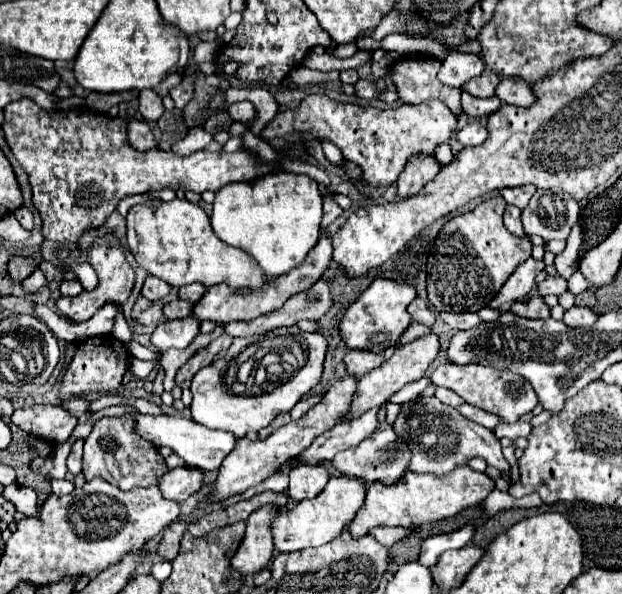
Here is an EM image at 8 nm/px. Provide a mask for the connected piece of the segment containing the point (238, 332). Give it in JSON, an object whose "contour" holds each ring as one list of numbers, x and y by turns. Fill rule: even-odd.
{"contour":[[318,281,304,293,292,295,278,311,262,315,252,321,232,321,224,325,224,333,230,337,250,337,250,335,264,335,278,327,292,327,296,321,302,319,320,319,332,305,328,283]]}

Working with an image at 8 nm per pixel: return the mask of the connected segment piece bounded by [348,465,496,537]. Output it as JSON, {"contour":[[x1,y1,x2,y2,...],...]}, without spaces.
{"contour":[[458,465,456,469,452,469,450,473,446,473,442,477,410,471,410,475,406,475,404,479,400,479,400,483,396,483,392,487,380,487,380,483,374,483,366,491,366,501,360,507,360,511,356,513,348,531,352,533,352,537,362,537,372,527,380,527,380,525,420,527,424,523,448,519,466,507,480,505,494,487,496,485,494,485,492,477,488,477,486,473,472,471,466,465]]}

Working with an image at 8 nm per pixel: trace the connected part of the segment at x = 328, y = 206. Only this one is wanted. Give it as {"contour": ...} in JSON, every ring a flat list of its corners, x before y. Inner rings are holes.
{"contour":[[324,197,324,219,322,219,322,231,328,229,330,223,334,223,334,219,338,219,342,215,342,209,334,203,332,197]]}

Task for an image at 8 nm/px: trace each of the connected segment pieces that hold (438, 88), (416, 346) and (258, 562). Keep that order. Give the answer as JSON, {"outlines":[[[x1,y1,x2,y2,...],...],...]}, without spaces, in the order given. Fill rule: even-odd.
{"outlines":[[[400,57,392,65,392,81,400,93,400,97,416,105,426,99,440,99,455,116,460,109,460,89,442,85,436,79,440,69,440,61,432,57]],[[432,333,426,335,426,337,420,337,420,339,416,339,416,341,412,341,412,343,408,343,408,345,400,345,388,361,384,361,378,369,370,371,368,375,364,375,364,377,358,379,358,389,356,389,356,393,354,393,350,411,346,413,344,419,346,419,346,421,356,419,356,417,360,417,362,413,366,413,366,411,372,409,372,407,382,407,382,405,386,405,386,403,390,401,390,397,392,397,396,391,400,391,406,383,420,379,420,377,426,373,428,365,434,361,436,355,438,355,438,337,432,335]],[[262,507,260,511,254,511,246,519,244,539,230,563,232,569,238,571,242,577,266,569,272,561,274,547,272,547,272,533,268,531,268,523,272,521,272,515,276,515,272,507]]]}

